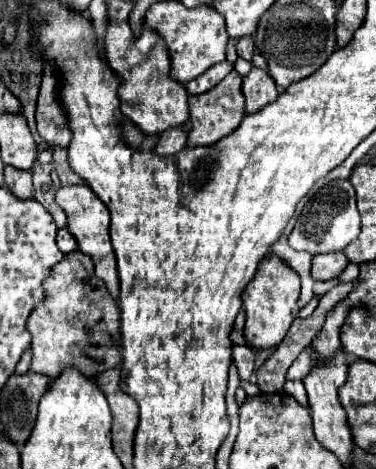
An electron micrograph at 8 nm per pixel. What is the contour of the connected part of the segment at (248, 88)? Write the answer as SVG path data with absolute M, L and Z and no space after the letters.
M253 67L251 73L243 77L243 95L245 95L245 111L255 113L263 109L267 103L275 101L279 91L267 71Z

